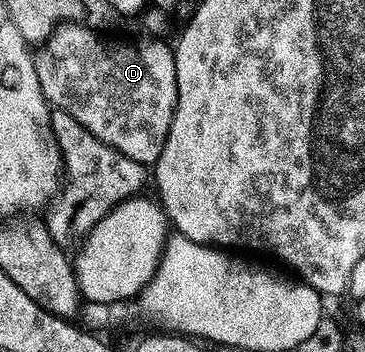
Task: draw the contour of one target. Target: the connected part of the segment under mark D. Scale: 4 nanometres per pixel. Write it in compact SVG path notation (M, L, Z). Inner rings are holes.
M68 20L46 38L34 51L37 80L41 80L41 92L56 110L69 112L97 140L109 144L117 152L144 164L153 164L165 148L169 136L169 124L173 124L173 112L177 108L177 68L175 51L163 43L159 36L142 36L136 42L110 42L94 34L79 20Z

